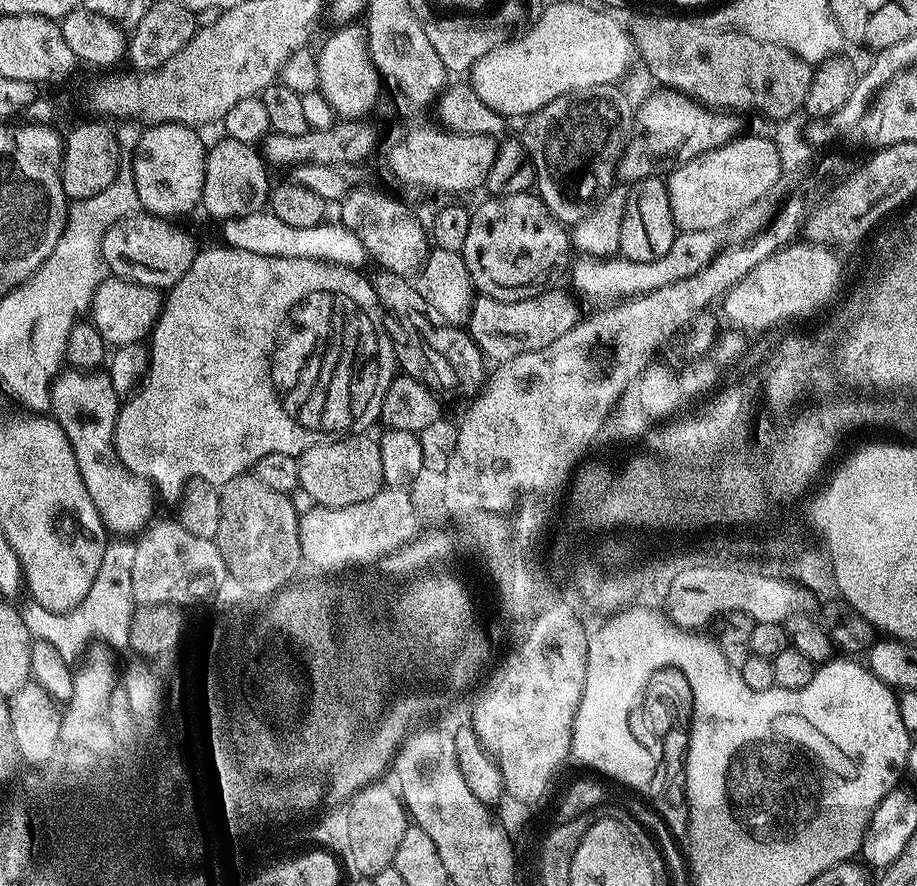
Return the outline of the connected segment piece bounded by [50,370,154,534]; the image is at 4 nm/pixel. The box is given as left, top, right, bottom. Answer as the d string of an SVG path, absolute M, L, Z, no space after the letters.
M64 370L52 384L51 413L62 426L66 438L70 438L82 482L86 482L86 490L94 501L104 527L114 534L139 533L153 519L154 492L149 481L128 472L124 463L116 456L112 435L116 429L116 414L120 405L121 401L106 374Z

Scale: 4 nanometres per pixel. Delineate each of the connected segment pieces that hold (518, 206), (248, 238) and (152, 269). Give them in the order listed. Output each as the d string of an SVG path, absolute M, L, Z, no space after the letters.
M527 191L509 196L484 198L472 212L470 231L466 233L466 246L462 255L477 293L514 302L537 296L539 292L555 285L556 279L563 272L565 275L569 267L568 252L570 253L569 229L549 214L548 207L540 201L539 196Z
M261 210L254 214L239 216L233 220L223 221L223 243L229 248L246 250L250 254L277 256L278 258L310 258L324 260L328 264L340 264L344 268L363 269L363 264L370 260L367 246L339 222L325 222L318 226L295 227L274 218L270 210Z
M143 210L114 222L114 226L106 230L106 238L102 238L102 258L109 273L142 286L161 290L173 288L178 278L190 270L198 245L172 224L175 223L171 219L153 216Z

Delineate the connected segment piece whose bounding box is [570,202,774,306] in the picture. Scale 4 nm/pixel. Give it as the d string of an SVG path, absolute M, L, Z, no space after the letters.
M761 202L748 206L725 228L694 230L693 232L677 231L674 246L670 246L670 250L666 250L666 254L662 254L662 258L658 258L654 262L634 262L623 258L581 255L580 261L577 264L575 261L570 268L573 288L571 291L577 297L580 295L582 299L596 304L592 306L607 306L622 300L631 300L634 296L644 296L650 290L659 290L661 286L670 286L670 282L679 282L681 278L690 278L690 274L698 274L698 270L702 270L702 266L709 264L726 247L726 241L728 244L740 244L741 241L751 237L753 233L763 229L773 214L773 205Z

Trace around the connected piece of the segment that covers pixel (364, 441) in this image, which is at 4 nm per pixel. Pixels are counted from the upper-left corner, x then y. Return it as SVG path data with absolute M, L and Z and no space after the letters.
M375 435L344 436L341 440L327 440L324 444L310 446L310 450L298 457L299 487L307 490L319 507L354 506L354 502L366 502L366 498L374 498L374 494L385 487L383 469L382 450Z

